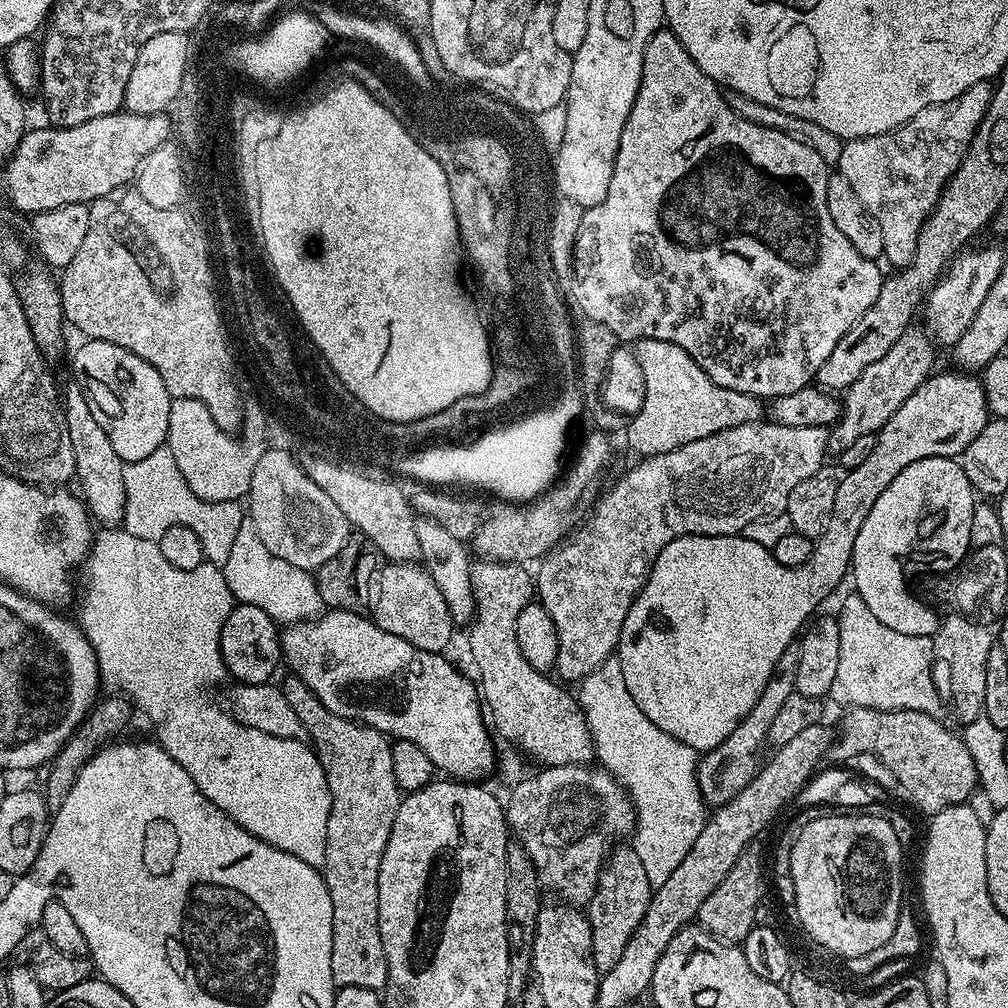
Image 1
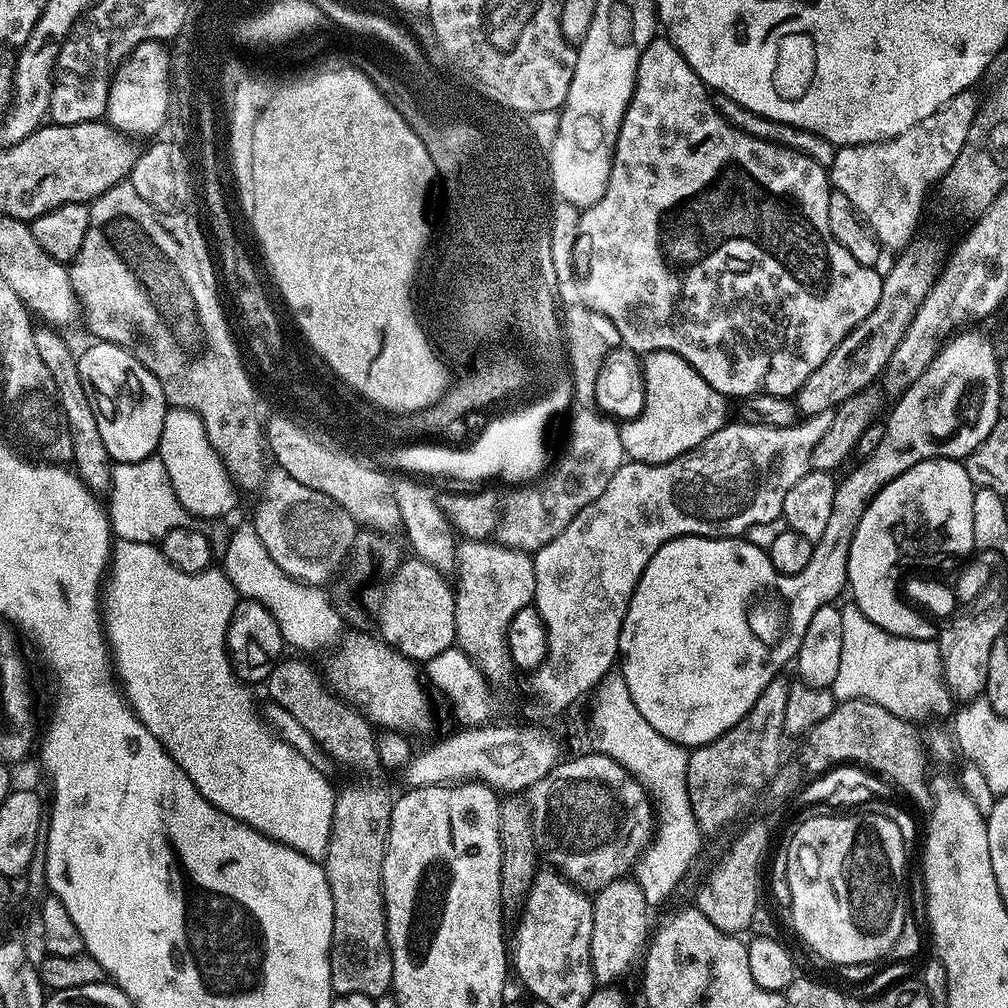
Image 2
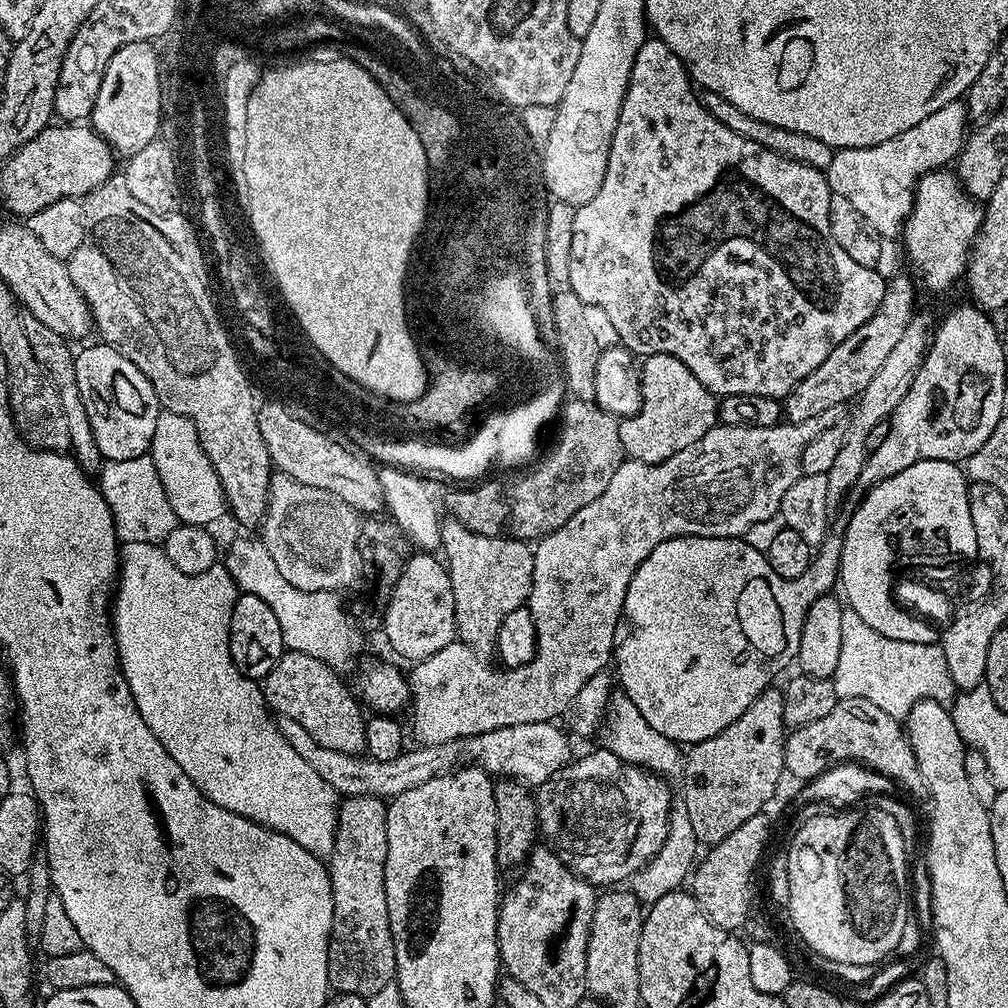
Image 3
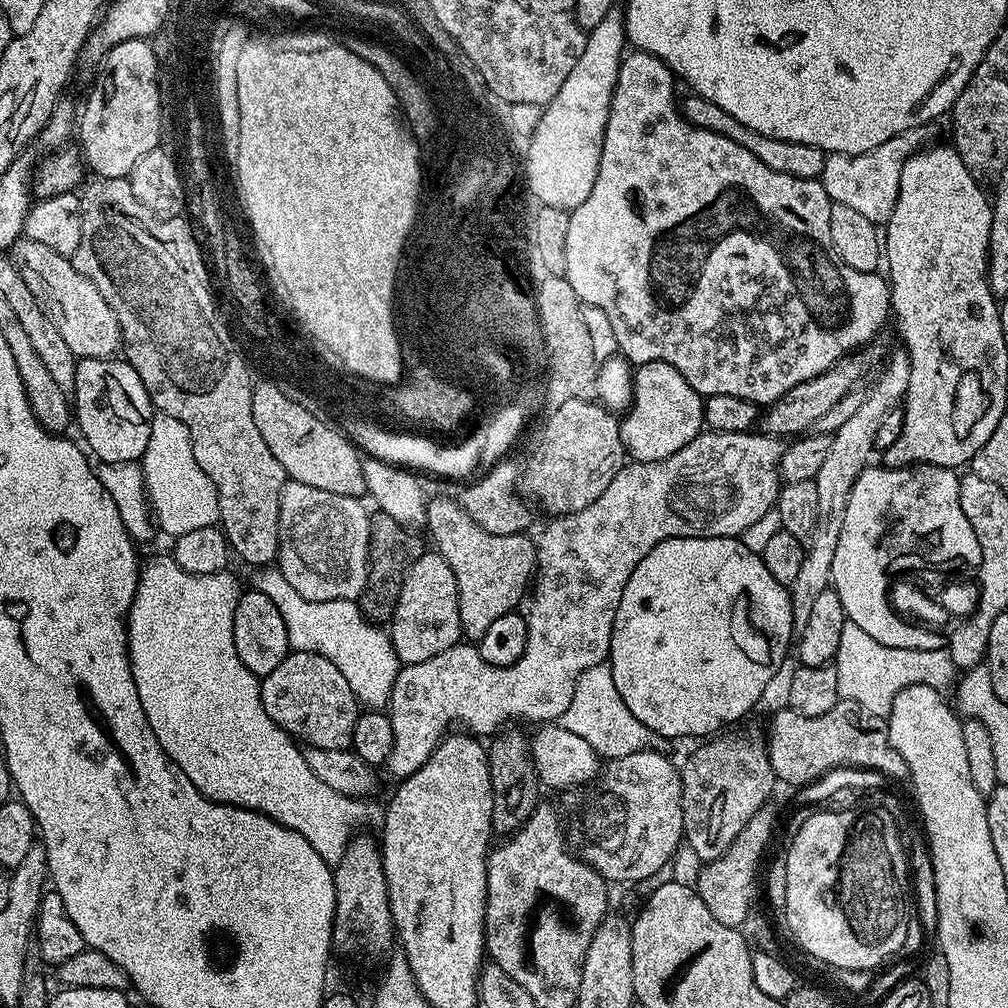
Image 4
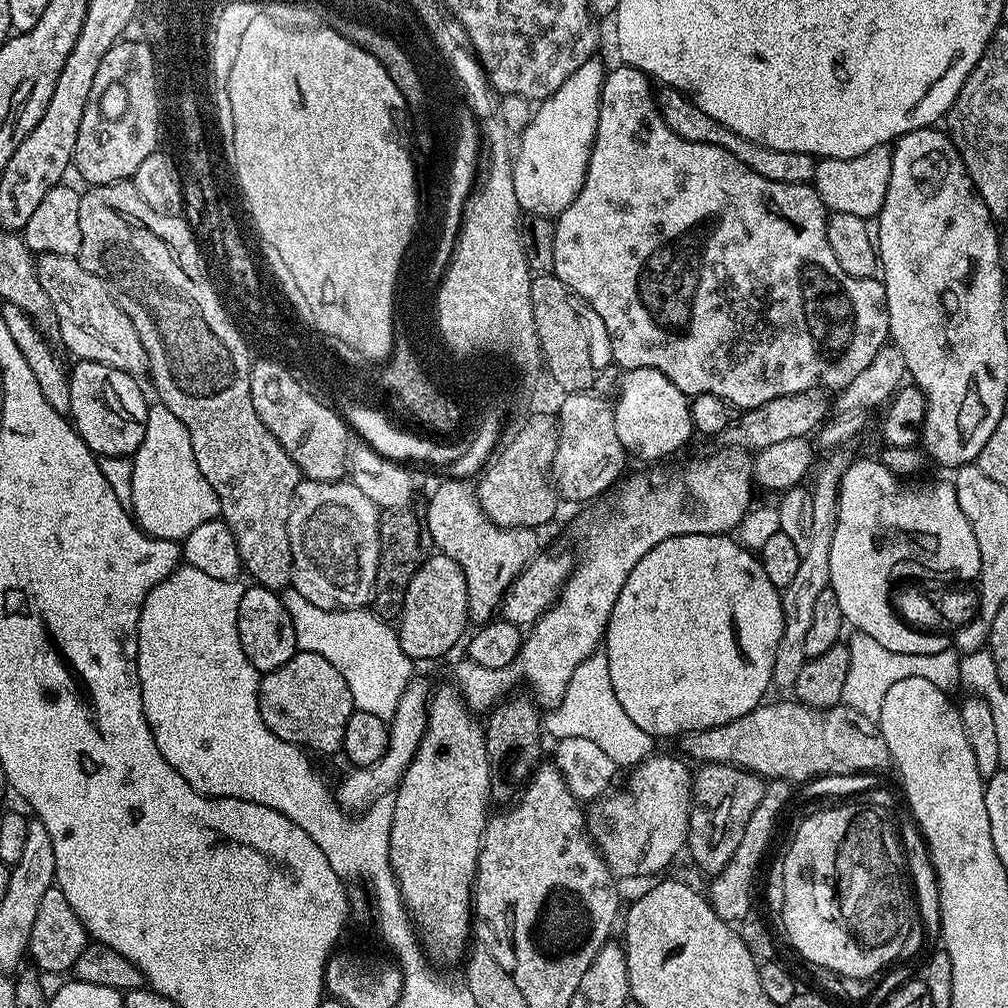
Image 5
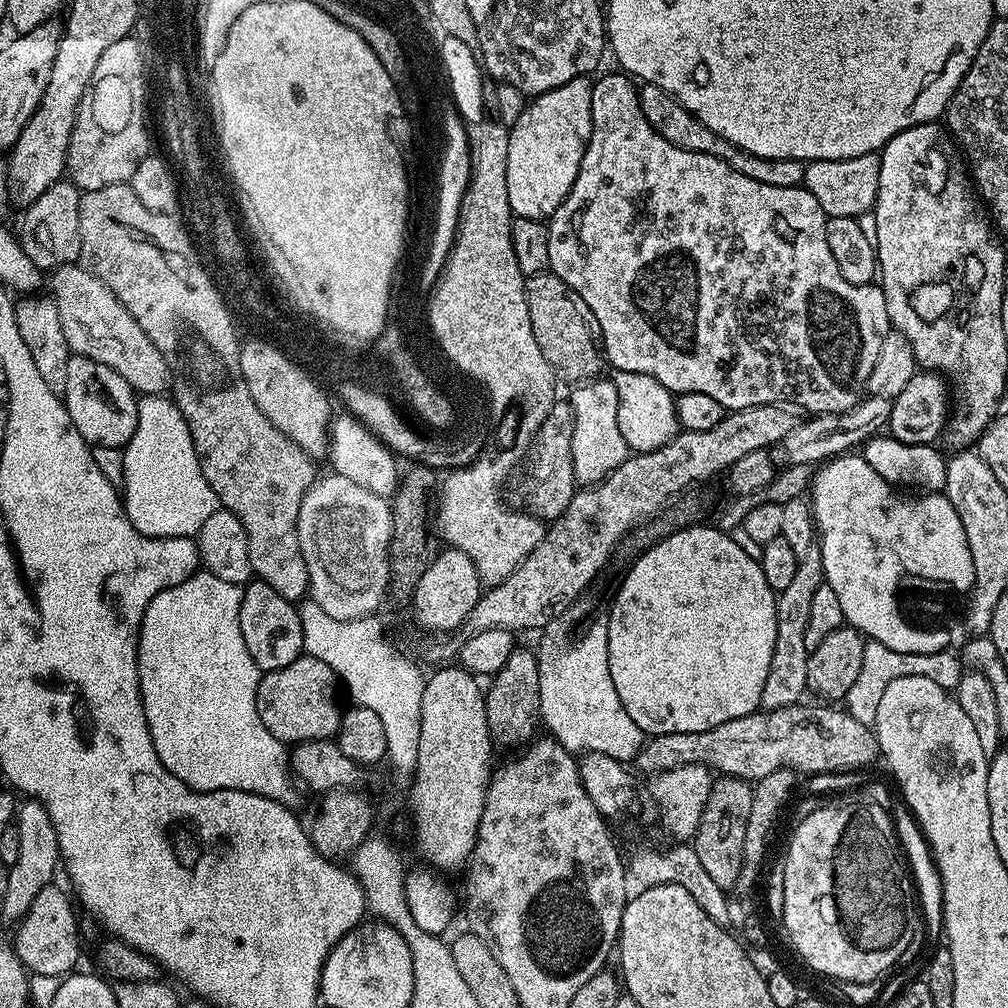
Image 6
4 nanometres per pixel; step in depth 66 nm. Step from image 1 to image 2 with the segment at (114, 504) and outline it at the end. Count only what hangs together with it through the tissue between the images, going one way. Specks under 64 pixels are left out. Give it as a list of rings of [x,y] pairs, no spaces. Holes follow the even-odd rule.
[[[40,326],[34,331],[34,347],[42,362],[46,362],[46,370],[50,370],[50,378],[56,383],[56,399],[64,412],[64,421],[70,430],[70,446],[72,447],[71,467],[80,481],[97,494],[104,494],[112,487],[113,460],[102,442],[102,433],[98,431],[98,418],[94,418],[94,410],[88,401],[86,390],[82,386],[82,374],[78,374],[78,356],[72,348],[59,336],[52,326]]]

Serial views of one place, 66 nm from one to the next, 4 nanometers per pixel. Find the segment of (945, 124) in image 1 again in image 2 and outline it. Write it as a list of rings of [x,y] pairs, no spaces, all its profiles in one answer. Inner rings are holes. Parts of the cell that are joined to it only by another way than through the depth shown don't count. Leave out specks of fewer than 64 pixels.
[[[969,90],[966,92],[959,92],[954,98],[950,98],[950,102],[946,102],[938,110],[934,110],[934,114],[930,114],[930,118],[922,118],[922,122],[918,122],[918,126],[910,126],[910,130],[906,130],[906,134],[898,134],[889,140],[879,140],[873,144],[845,144],[837,147],[836,157],[830,169],[830,184],[833,189],[842,194],[846,194],[846,198],[850,198],[850,202],[854,202],[854,206],[860,211],[860,215],[872,228],[872,233],[881,242],[885,249],[896,248],[895,250],[903,250],[912,243],[914,237],[917,235],[916,223],[920,220],[920,211],[924,208],[924,199],[929,199],[930,193],[933,191],[935,185],[939,184],[940,179],[945,176],[950,170],[950,166],[954,166],[954,158],[958,158],[958,150],[962,150],[962,142],[966,142],[966,134],[970,134],[970,126],[976,117],[976,110],[978,107],[978,99],[976,100],[975,91]]]

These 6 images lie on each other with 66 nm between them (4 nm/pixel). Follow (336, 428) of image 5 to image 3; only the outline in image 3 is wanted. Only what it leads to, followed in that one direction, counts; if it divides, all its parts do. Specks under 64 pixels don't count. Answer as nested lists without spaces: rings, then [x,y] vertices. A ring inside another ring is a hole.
[[[261,403],[258,408],[258,430],[262,430],[273,465],[290,478],[306,482],[306,486],[318,486],[318,490],[326,490],[342,498],[342,502],[349,504],[358,514],[383,513],[386,505],[379,471],[375,467],[372,469],[365,457],[338,446],[338,442],[314,430],[314,426],[306,426],[306,422],[293,416],[283,403],[280,404]]]

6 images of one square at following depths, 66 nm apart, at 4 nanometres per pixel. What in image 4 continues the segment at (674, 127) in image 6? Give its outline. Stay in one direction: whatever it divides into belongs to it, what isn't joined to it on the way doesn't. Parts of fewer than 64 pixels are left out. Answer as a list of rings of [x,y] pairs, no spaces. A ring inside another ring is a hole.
[[[688,94],[685,100],[683,97],[682,115],[694,126],[717,132],[738,142],[738,146],[750,150],[750,154],[754,154],[754,158],[758,158],[760,162],[766,162],[766,166],[770,166],[770,170],[778,170],[782,174],[790,174],[794,178],[806,178],[807,180],[819,180],[822,174],[826,153],[820,148],[806,146],[802,142],[782,142],[778,138],[766,138],[762,134],[750,130],[750,126],[742,126],[742,122],[738,122],[738,118],[730,118],[730,114],[726,114],[726,110],[714,106],[714,102],[710,102],[706,98],[695,94]]]

